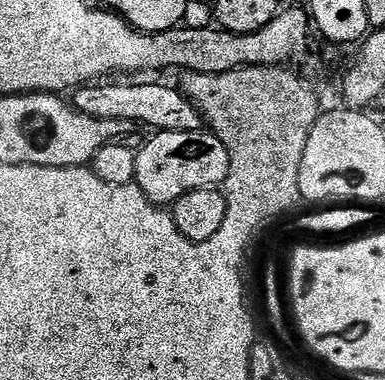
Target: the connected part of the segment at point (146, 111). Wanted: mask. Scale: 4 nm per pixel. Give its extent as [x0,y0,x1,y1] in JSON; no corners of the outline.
[72,82,204,132]

